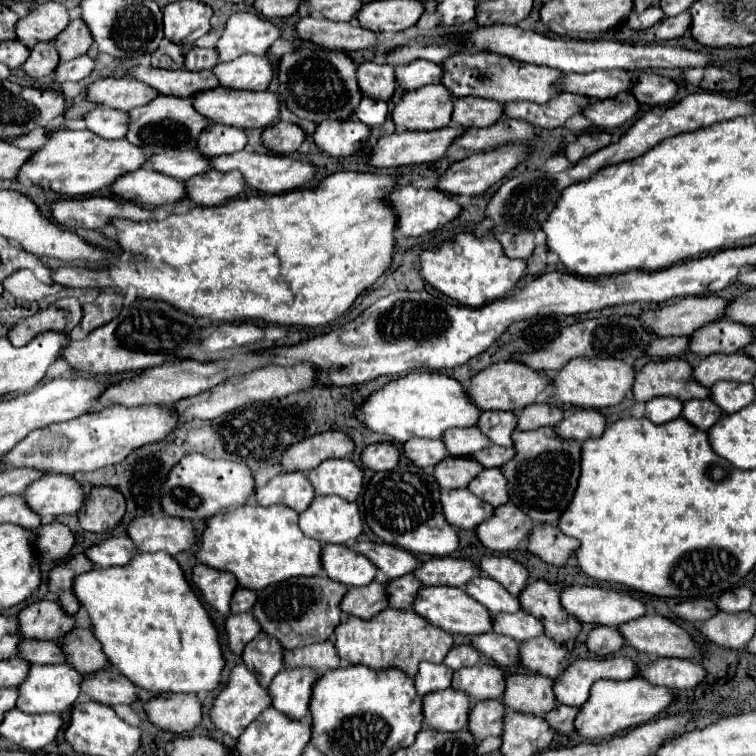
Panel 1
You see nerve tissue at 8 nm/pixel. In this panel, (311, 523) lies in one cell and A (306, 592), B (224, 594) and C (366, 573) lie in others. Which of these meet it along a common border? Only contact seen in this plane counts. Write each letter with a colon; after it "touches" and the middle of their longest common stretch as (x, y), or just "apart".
A: apart
B: apart
C: touches (337, 543)

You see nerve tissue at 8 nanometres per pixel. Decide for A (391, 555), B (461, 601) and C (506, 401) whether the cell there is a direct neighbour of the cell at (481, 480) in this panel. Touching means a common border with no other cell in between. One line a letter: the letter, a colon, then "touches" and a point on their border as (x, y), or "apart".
A: apart
B: apart
C: apart

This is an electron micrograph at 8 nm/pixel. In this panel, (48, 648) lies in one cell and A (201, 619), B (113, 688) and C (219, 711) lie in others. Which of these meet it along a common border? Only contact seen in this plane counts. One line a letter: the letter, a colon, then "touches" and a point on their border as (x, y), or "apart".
A: apart
B: apart
C: apart

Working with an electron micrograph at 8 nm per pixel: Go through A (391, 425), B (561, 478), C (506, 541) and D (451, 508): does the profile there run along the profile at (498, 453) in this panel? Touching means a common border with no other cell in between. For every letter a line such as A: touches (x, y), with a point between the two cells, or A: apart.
A: apart
B: touches (512, 457)
C: apart
D: apart

